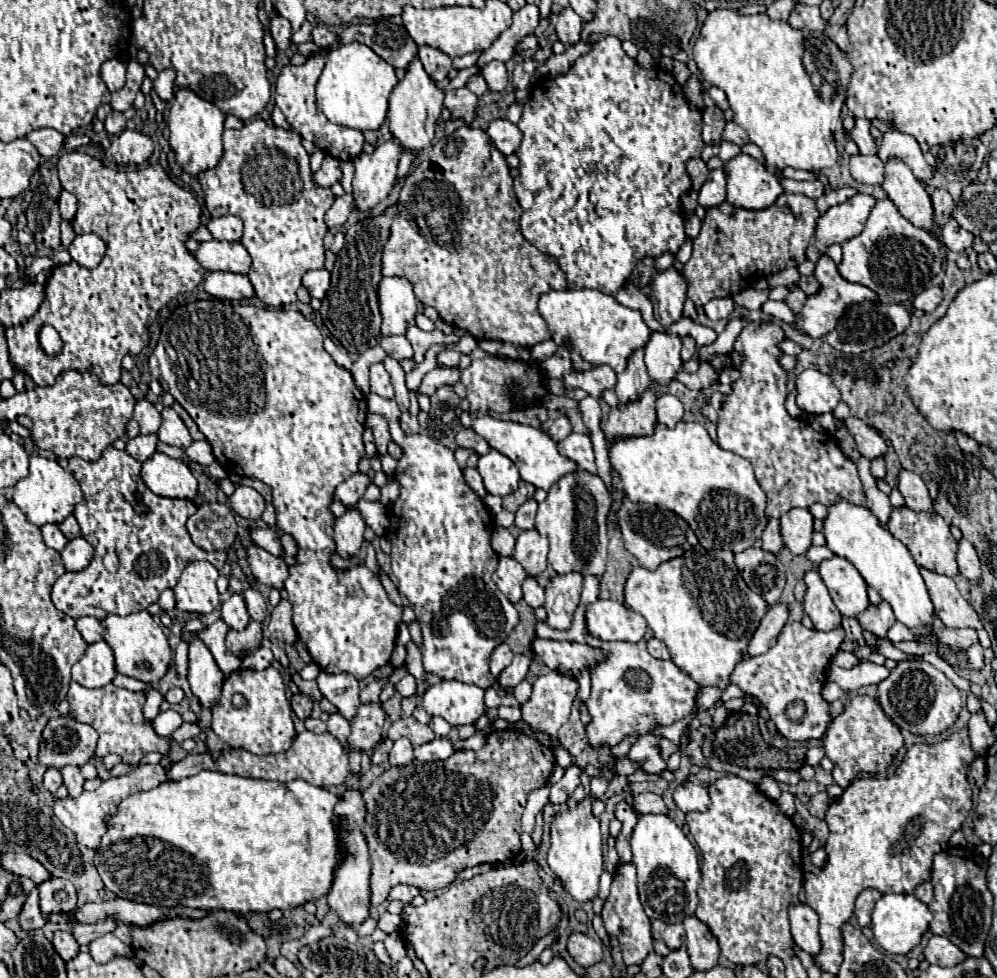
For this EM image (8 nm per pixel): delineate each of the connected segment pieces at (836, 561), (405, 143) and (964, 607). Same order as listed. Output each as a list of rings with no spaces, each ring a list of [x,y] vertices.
[[[833,557],[823,561],[819,565],[819,575],[829,589],[833,603],[845,617],[857,617],[869,607],[867,583],[847,559]]]
[[[413,59],[411,67],[407,69],[405,79],[399,81],[395,91],[391,93],[389,111],[387,111],[389,129],[391,129],[393,137],[399,141],[401,151],[419,155],[423,151],[423,147],[427,147],[431,143],[431,139],[435,135],[435,123],[437,123],[441,107],[443,107],[443,97],[445,97],[445,93],[423,71],[423,65],[419,63],[419,59]]]
[[[921,569],[921,575],[931,593],[933,605],[945,627],[981,627],[981,617],[973,605],[963,599],[951,577]]]

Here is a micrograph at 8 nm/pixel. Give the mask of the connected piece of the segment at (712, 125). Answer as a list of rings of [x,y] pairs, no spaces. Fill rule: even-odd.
[[[705,107],[701,111],[701,115],[703,115],[703,141],[705,143],[719,143],[723,127],[725,127],[723,111],[719,107]]]

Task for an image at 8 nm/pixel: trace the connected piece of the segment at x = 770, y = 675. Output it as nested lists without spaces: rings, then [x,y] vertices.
[[[787,623],[787,627],[783,627],[779,633],[777,643],[769,651],[757,657],[745,657],[737,665],[731,675],[731,683],[739,685],[747,695],[757,697],[767,707],[783,737],[793,741],[821,739],[827,723],[831,721],[829,705],[821,697],[821,687],[825,683],[833,653],[837,653],[843,637],[843,627],[823,633],[817,629],[807,629],[801,623]]]

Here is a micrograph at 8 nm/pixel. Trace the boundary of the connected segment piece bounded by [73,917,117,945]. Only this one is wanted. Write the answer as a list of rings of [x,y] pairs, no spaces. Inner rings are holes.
[[[105,917],[105,921],[99,923],[75,923],[73,925],[73,937],[77,939],[79,945],[89,945],[93,939],[111,933],[117,927],[115,917]]]

